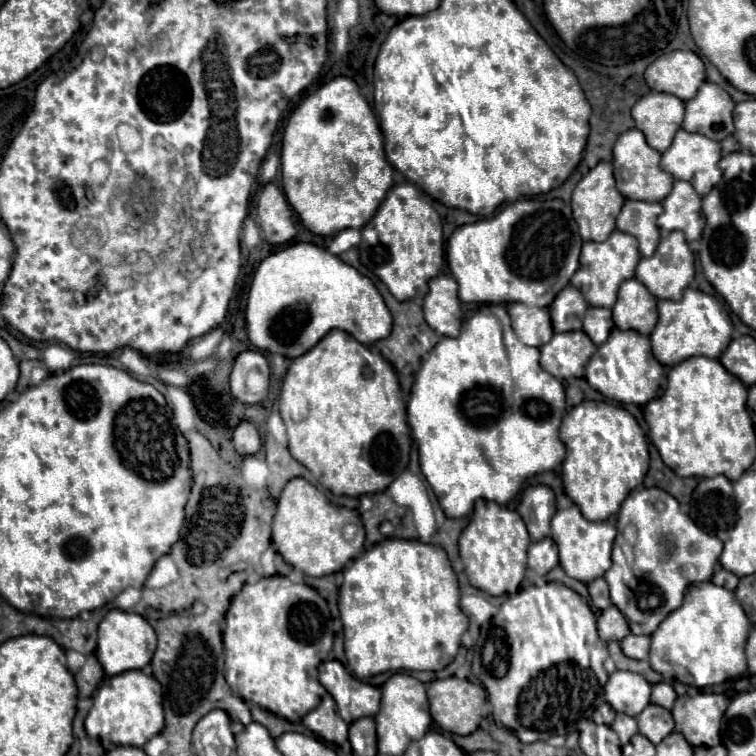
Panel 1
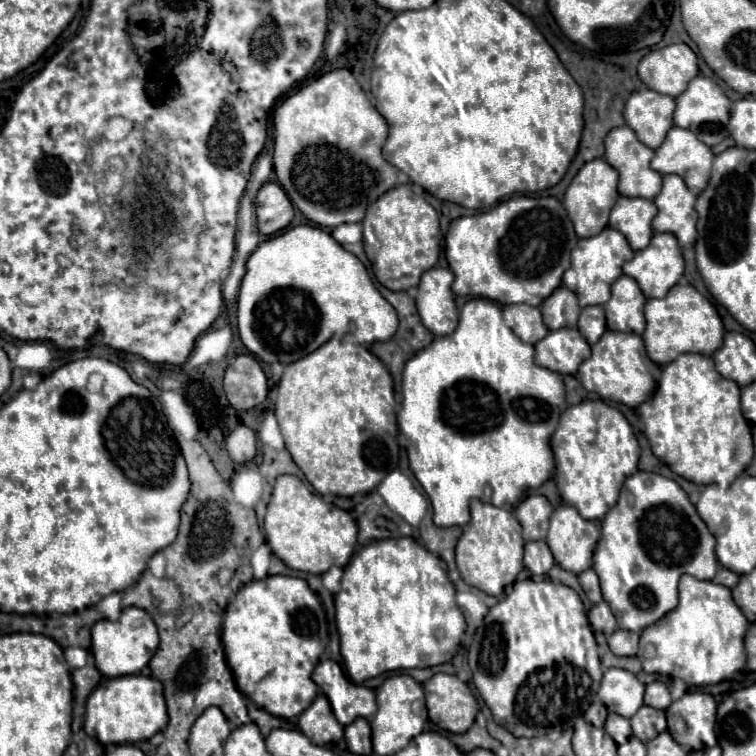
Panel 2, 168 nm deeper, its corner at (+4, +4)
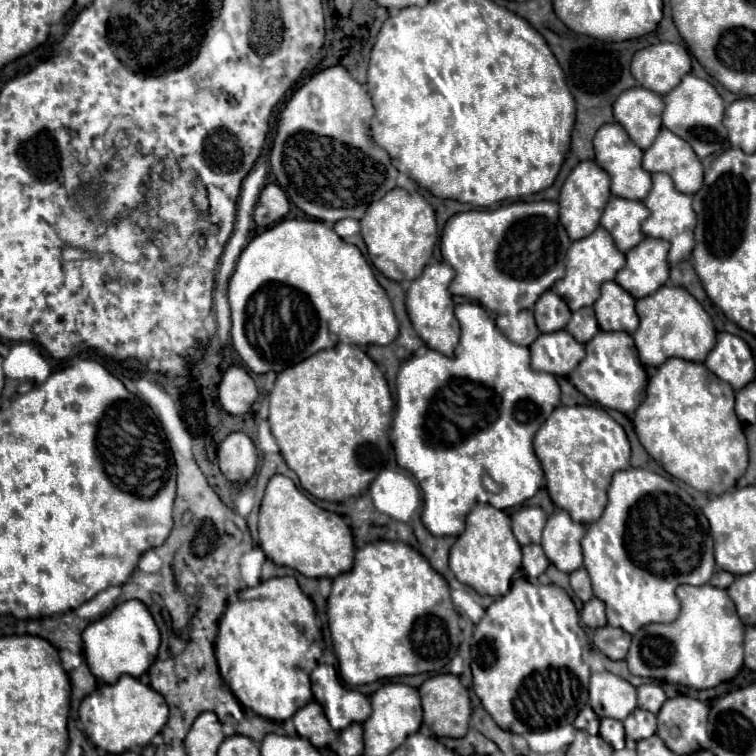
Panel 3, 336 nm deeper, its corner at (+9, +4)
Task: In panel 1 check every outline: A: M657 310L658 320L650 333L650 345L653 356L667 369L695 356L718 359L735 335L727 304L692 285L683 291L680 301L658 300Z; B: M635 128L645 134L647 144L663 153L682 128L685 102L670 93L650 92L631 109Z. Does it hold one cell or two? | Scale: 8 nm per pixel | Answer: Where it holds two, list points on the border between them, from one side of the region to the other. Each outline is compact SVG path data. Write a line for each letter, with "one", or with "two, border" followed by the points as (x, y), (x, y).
A: one
B: one

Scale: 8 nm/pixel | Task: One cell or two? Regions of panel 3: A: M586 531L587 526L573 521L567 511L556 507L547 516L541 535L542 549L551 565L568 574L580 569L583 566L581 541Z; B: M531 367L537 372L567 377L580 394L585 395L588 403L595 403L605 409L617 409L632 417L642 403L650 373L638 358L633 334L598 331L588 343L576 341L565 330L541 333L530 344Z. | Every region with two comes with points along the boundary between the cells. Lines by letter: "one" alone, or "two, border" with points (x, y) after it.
A: one
B: two, border (585, 344), (583, 358), (568, 376)

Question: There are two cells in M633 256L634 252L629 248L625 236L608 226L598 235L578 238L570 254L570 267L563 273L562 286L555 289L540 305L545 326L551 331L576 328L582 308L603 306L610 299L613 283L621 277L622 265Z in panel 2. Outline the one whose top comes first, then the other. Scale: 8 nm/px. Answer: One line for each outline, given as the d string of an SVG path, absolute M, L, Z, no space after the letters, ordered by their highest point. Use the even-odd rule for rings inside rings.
M608 226L598 235L578 238L570 254L570 267L563 273L562 286L577 294L581 308L603 306L610 299L613 283L621 277L622 265L633 256L634 252L629 248L625 236Z
M559 286L540 305L545 326L554 331L562 328L576 328L581 314L577 294Z

